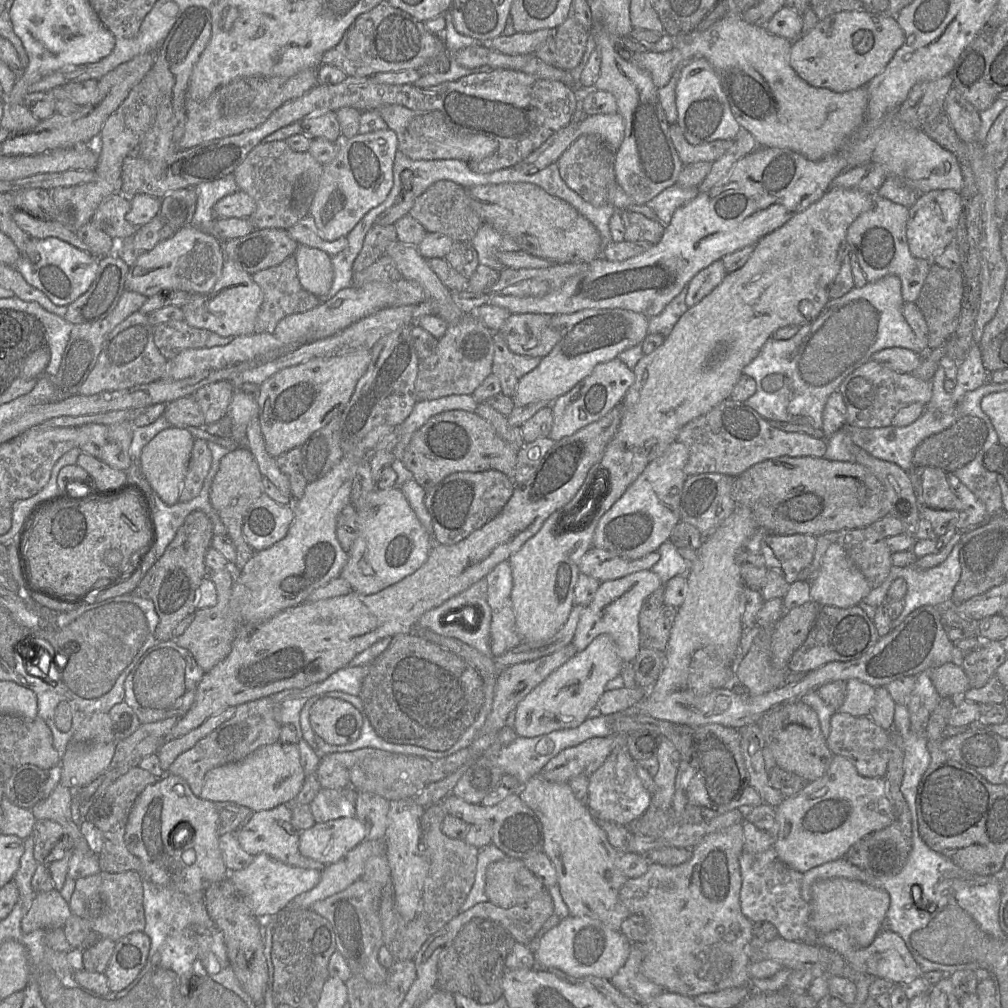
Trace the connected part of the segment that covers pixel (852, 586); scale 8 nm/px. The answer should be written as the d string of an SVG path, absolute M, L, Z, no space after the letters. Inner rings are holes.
M833 543L822 558L817 576L810 582L810 601L820 606L848 608L859 605L871 590L842 546Z

